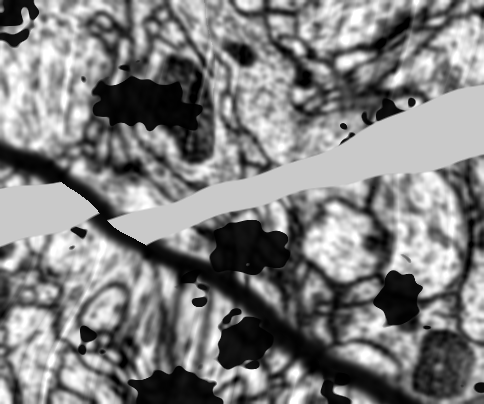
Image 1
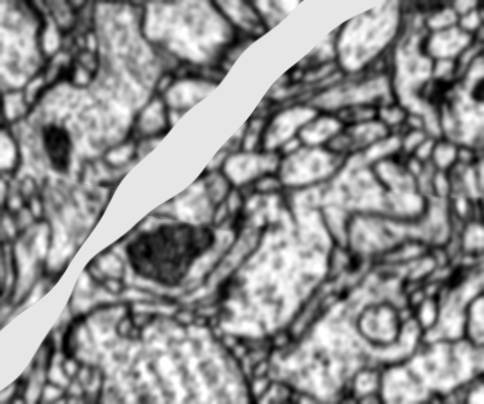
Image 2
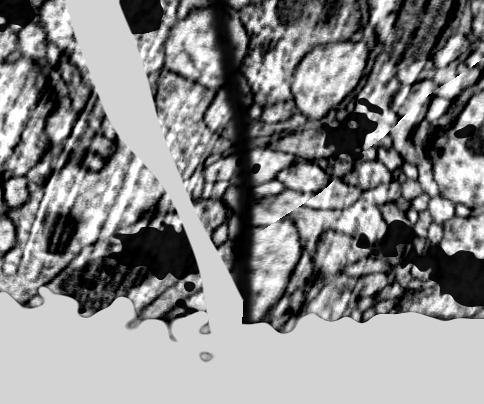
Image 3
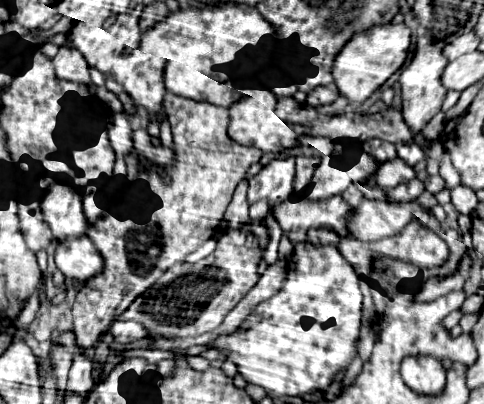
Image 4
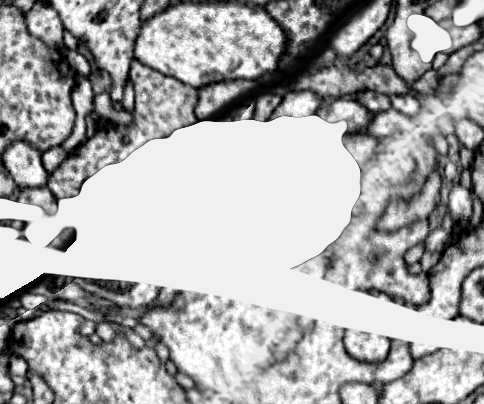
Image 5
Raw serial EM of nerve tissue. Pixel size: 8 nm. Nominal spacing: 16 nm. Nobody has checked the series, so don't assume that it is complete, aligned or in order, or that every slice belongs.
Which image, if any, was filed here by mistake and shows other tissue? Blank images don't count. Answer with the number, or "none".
none

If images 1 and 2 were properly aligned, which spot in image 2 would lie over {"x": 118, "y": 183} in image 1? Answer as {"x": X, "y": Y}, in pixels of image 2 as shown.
{"x": 242, "y": 294}

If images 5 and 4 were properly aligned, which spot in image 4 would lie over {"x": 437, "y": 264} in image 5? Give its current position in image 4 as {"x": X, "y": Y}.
{"x": 477, "y": 323}

